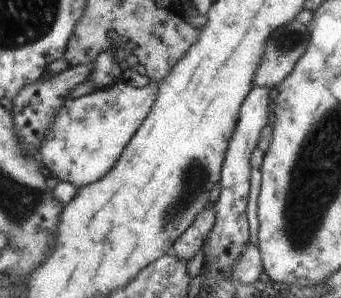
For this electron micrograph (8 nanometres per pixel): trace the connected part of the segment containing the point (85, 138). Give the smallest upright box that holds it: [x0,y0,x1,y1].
[39,81,156,188]

